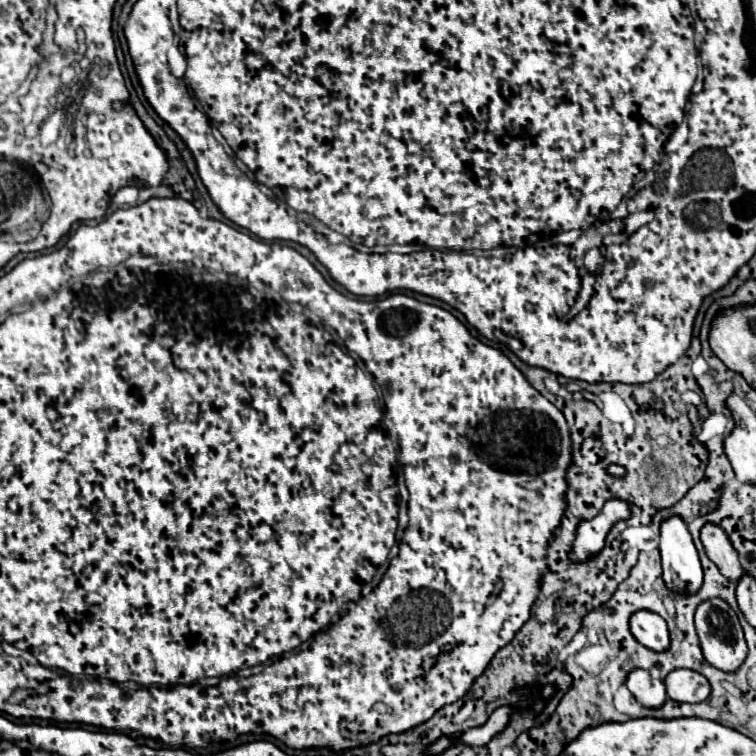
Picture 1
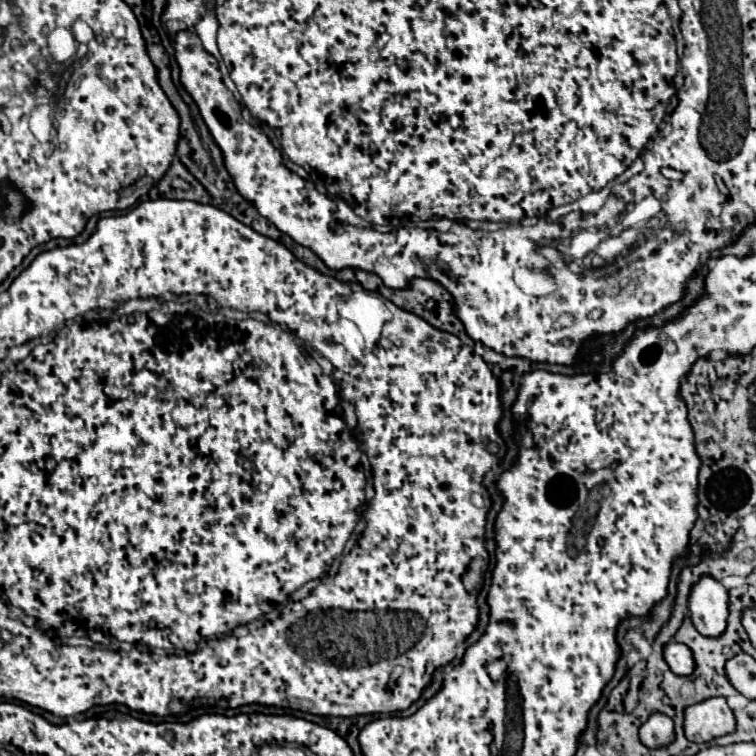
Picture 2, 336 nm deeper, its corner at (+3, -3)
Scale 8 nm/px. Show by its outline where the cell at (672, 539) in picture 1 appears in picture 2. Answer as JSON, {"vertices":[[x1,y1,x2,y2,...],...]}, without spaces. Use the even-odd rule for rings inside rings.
{"vertices":[[709,575,691,589,689,609,695,629,705,637,721,637,729,617,729,591]]}

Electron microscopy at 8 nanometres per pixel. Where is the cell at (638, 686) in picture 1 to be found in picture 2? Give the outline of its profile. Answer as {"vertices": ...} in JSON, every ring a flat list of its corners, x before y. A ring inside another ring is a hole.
{"vertices":[[653,713,647,723,641,725,639,729,639,737,641,743,649,749,661,749,667,747,669,743,675,741,675,729,673,729,673,721,669,717,665,717,663,713]]}

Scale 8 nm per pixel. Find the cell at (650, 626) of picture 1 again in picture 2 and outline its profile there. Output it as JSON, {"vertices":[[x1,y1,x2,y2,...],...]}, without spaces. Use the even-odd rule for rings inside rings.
{"vertices":[[669,643,665,647,665,661,675,675,689,675,693,673,693,651,683,643]]}

